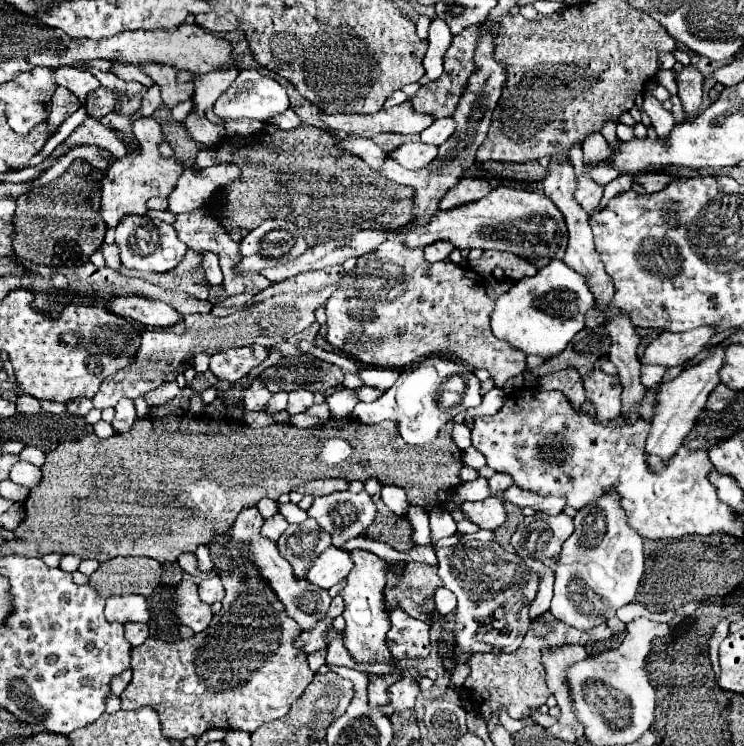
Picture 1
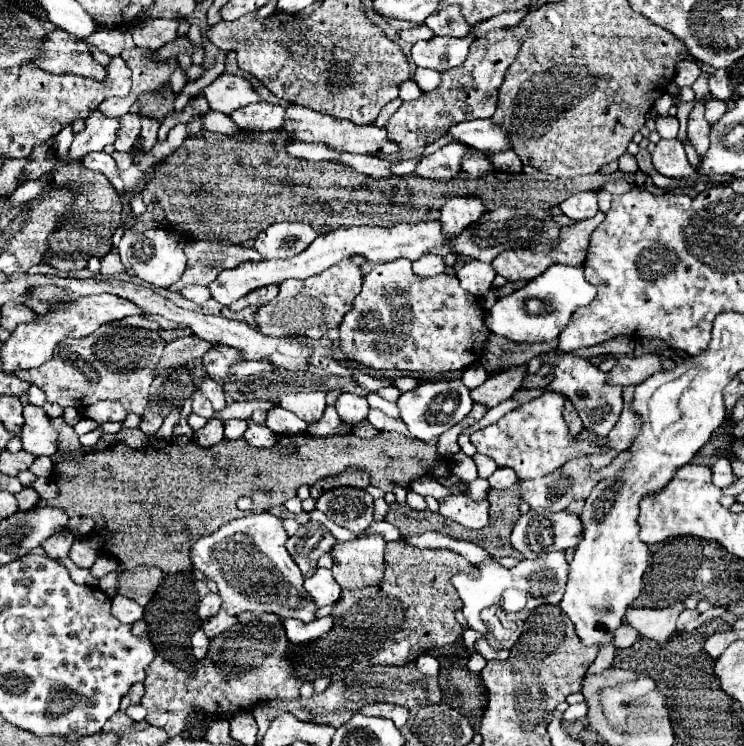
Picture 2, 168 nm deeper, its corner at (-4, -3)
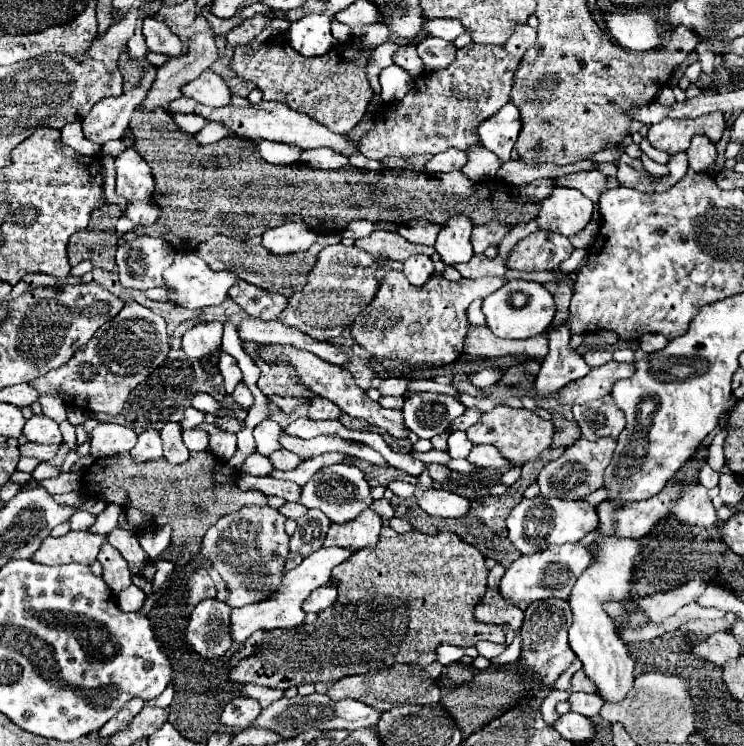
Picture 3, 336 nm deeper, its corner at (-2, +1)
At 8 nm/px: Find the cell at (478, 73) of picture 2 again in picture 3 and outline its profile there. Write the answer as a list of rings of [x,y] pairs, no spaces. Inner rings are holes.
[[[518,24],[506,44],[470,44],[456,52],[456,60],[438,72],[426,72],[414,82],[412,90],[396,102],[384,104],[374,118],[374,130],[360,140],[360,152],[366,158],[382,160],[386,156],[438,154],[446,148],[462,148],[478,142],[474,126],[490,118],[510,100],[514,70],[522,54],[534,46],[536,28]]]

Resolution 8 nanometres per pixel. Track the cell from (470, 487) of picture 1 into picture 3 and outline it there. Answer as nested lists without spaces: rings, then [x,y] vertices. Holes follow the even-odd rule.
[[[604,436],[594,442],[588,442],[584,438],[576,440],[572,446],[564,450],[564,454],[558,460],[552,460],[542,468],[536,480],[536,484],[540,486],[540,494],[544,498],[560,498],[560,500],[580,500],[592,494],[602,486],[602,474],[612,460],[614,448],[616,448],[616,440],[610,436]]]

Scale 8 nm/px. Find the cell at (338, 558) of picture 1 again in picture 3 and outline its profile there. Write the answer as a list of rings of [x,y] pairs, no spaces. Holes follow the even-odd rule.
[[[324,584],[324,586],[316,588],[316,590],[304,600],[302,608],[304,608],[304,612],[322,612],[322,610],[330,608],[330,606],[336,602],[336,596],[338,596],[336,588]]]

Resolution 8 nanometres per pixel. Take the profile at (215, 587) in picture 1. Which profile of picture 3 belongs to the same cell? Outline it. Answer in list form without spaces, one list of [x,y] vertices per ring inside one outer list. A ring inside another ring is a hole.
[[[202,600],[192,614],[190,624],[186,628],[186,642],[202,656],[202,658],[216,658],[226,654],[232,648],[228,620],[230,620],[230,606],[220,600]]]

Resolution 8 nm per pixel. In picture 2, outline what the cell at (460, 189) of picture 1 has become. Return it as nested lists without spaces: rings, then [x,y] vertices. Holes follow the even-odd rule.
[[[452,198],[442,208],[442,232],[448,240],[454,240],[468,224],[474,224],[484,214],[480,198]]]

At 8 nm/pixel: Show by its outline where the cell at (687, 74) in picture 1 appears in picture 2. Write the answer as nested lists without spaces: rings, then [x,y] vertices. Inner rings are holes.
[[[698,100],[688,120],[688,142],[696,148],[698,156],[704,156],[710,148],[710,124],[704,118],[704,102]]]

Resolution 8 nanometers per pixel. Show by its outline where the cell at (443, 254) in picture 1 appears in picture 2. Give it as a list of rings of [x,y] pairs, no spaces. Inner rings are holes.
[[[424,254],[416,262],[412,262],[412,270],[416,272],[416,276],[422,276],[422,278],[442,274],[444,268],[446,266],[442,262],[442,256],[434,256],[434,254]]]

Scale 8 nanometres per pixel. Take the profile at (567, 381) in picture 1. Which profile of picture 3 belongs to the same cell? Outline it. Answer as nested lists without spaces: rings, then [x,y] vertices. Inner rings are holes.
[[[552,412],[552,422],[556,426],[556,434],[554,434],[554,444],[552,448],[560,448],[560,446],[572,446],[578,438],[580,438],[580,428],[576,422],[566,420],[562,414]]]

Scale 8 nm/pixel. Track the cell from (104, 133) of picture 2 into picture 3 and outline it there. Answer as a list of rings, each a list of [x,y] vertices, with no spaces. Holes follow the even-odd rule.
[[[150,68],[144,72],[140,80],[140,88],[132,92],[124,92],[118,98],[102,98],[92,106],[88,116],[82,120],[84,136],[96,144],[104,144],[114,138],[124,138],[130,118],[136,110],[136,106],[142,104],[146,98],[146,92],[150,90],[150,84],[154,82],[156,68]]]

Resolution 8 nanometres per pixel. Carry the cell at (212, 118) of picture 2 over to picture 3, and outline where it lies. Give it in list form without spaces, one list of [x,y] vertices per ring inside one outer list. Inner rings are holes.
[[[174,114],[172,120],[180,130],[184,130],[188,134],[196,134],[208,124],[208,120],[200,114]]]

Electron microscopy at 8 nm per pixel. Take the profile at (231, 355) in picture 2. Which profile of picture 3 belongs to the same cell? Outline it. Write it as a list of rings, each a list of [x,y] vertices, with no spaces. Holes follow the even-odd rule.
[[[204,322],[194,326],[182,336],[182,350],[188,358],[206,358],[214,356],[222,344],[222,324]]]

